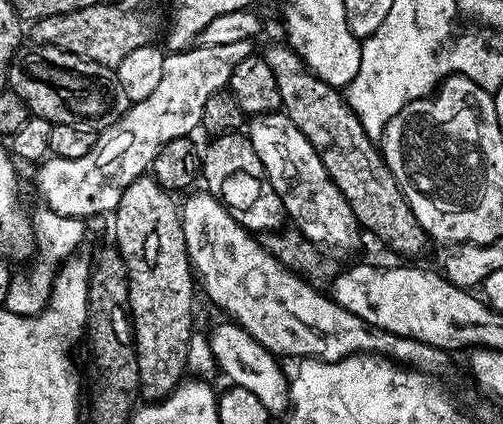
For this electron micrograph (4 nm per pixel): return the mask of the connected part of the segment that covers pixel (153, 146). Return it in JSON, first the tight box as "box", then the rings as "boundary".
{"box":[37,40,252,220],"boundary":[[[251,40],[232,41],[229,45],[191,46],[166,55],[164,73],[155,91],[144,101],[131,105],[112,126],[95,138],[92,149],[75,159],[47,158],[37,168],[41,201],[56,214],[85,220],[86,215],[113,213],[122,190],[147,174],[154,166],[156,153],[168,141],[193,136],[199,130],[208,97],[225,88],[232,69],[252,54]]]}

